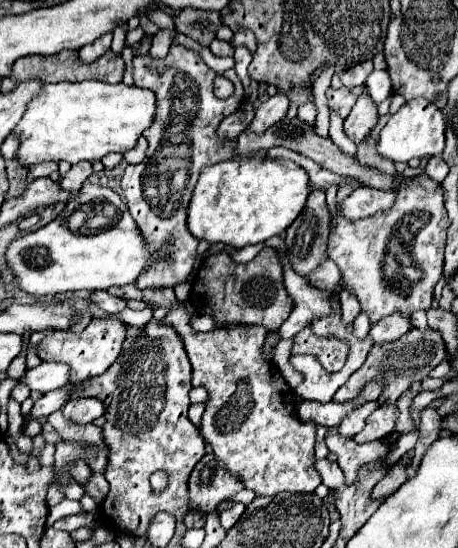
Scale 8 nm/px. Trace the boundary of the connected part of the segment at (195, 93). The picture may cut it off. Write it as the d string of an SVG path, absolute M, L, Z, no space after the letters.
M178 44L170 46L170 54L164 60L152 60L148 54L134 56L134 84L138 88L148 88L156 94L156 116L154 124L144 132L150 144L146 158L136 166L126 168L122 176L122 190L128 202L128 210L150 248L156 250L160 244L172 242L172 262L158 262L152 266L152 270L146 270L136 280L136 286L140 290L174 288L176 284L186 282L186 278L194 270L194 262L198 256L198 240L192 238L186 222L192 190L204 166L232 158L236 140L220 140L216 136L216 128L226 116L230 116L242 106L242 84L234 68L224 74L236 86L234 94L226 100L218 100L214 96L214 76L216 72L210 70L196 52L186 50Z

